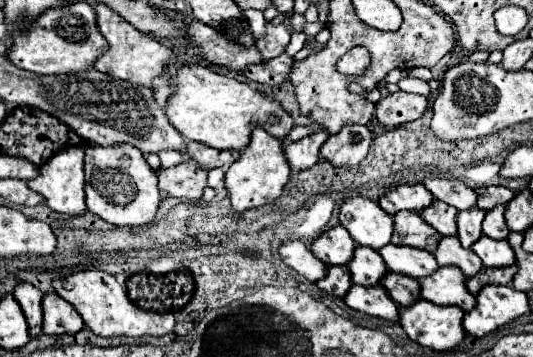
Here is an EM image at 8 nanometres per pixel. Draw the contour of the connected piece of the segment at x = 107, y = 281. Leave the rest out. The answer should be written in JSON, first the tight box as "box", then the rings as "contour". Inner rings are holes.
{"box":[52,270,176,336],"contour":[[[84,270],[76,274],[68,274],[66,278],[56,278],[52,282],[54,292],[66,302],[74,304],[84,324],[98,336],[162,336],[170,334],[176,326],[174,314],[152,312],[138,308],[130,298],[126,284],[120,284],[116,276],[102,270]]]}

